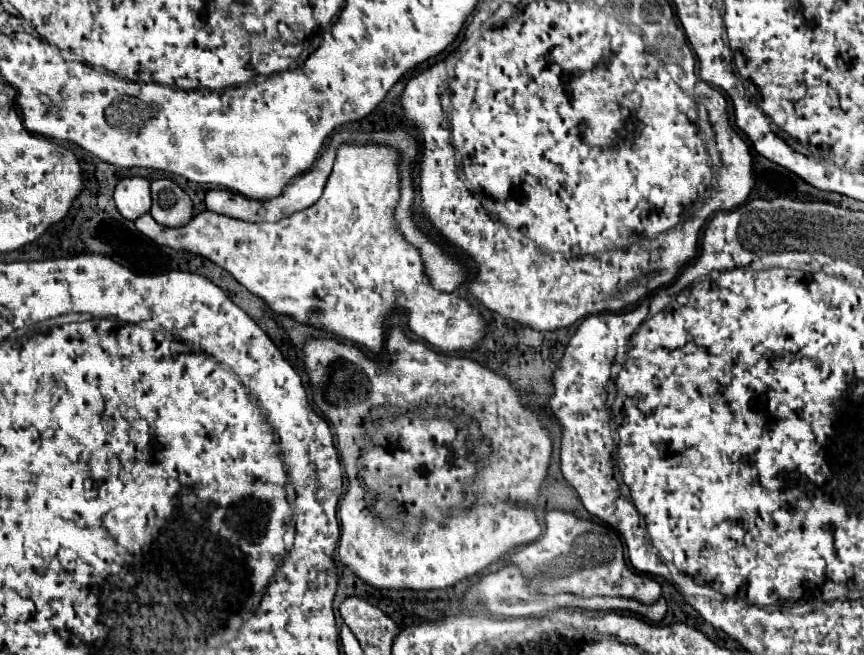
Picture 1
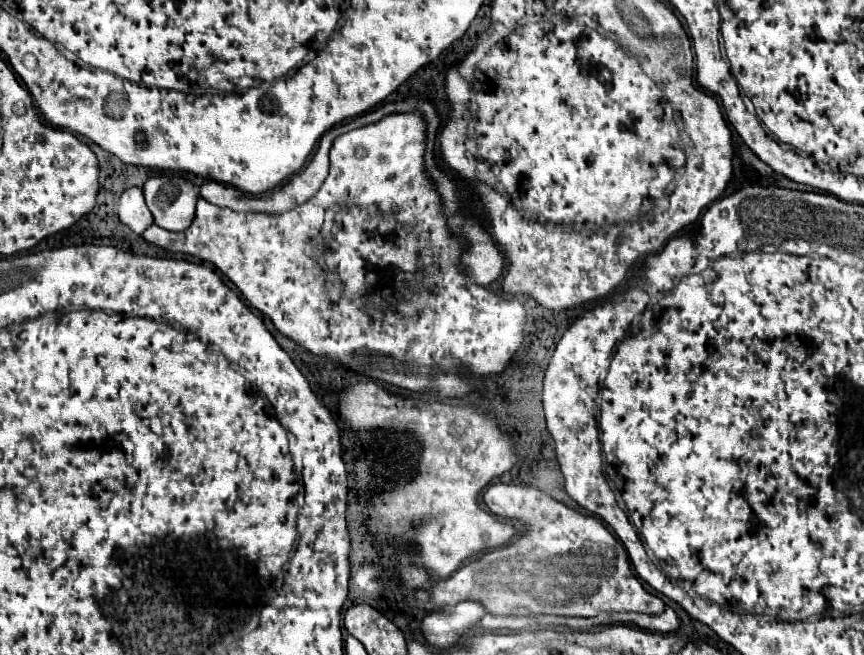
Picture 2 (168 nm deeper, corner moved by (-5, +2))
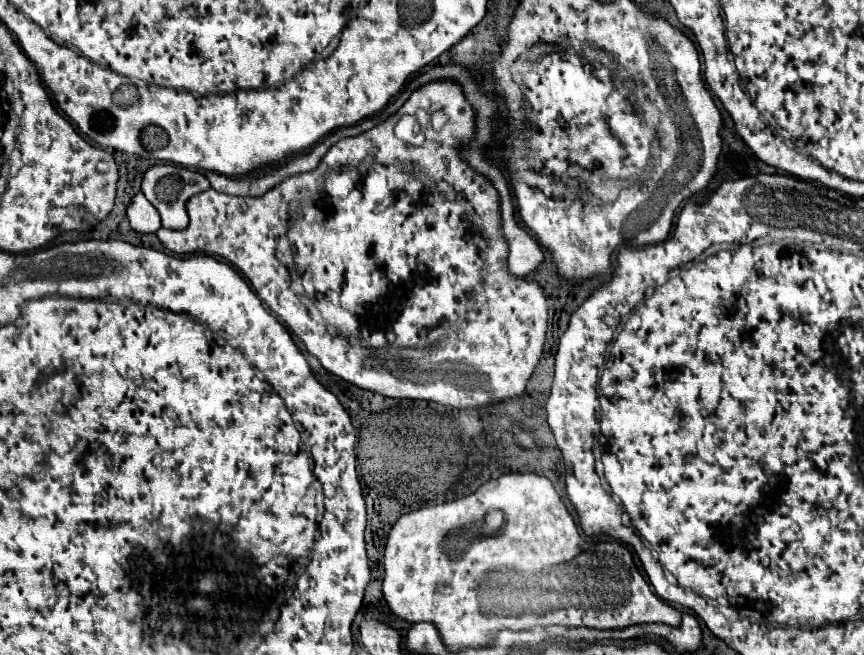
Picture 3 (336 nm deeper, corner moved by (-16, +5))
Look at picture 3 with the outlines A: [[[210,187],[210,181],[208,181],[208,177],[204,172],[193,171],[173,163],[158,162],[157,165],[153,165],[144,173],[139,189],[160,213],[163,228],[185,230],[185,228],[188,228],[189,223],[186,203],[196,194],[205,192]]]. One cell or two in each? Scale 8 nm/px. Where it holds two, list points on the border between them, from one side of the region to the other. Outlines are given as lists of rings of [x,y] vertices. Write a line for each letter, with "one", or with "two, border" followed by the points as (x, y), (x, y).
A: one

